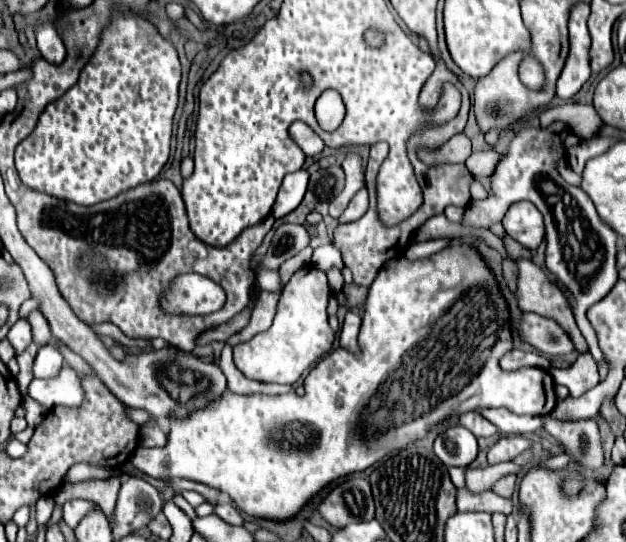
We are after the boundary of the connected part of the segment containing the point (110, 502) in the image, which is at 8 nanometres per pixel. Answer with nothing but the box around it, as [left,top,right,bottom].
[52,475,121,517]

